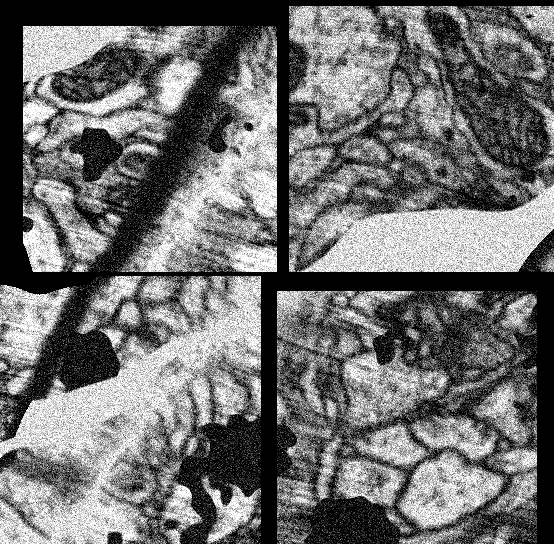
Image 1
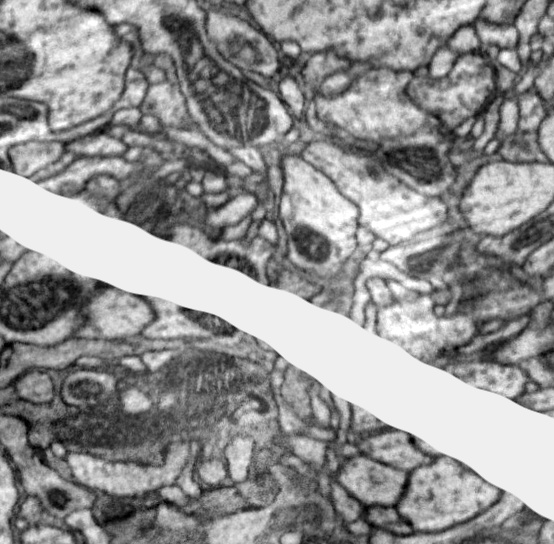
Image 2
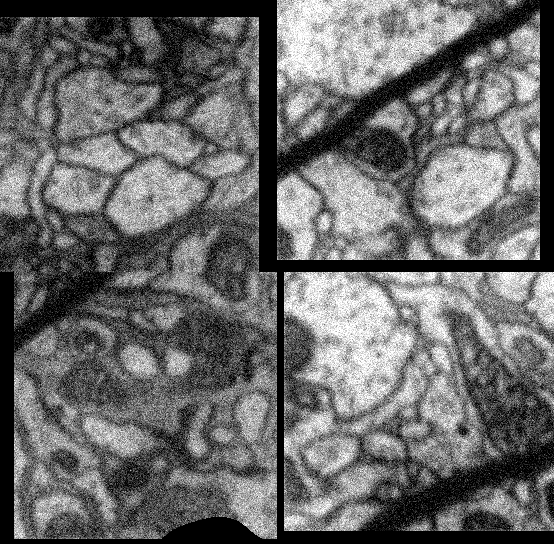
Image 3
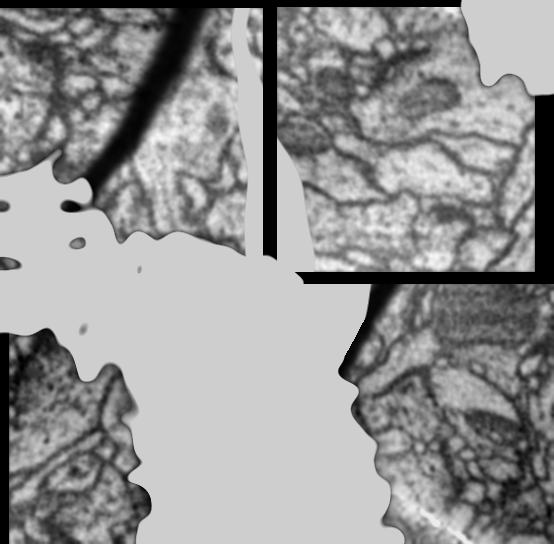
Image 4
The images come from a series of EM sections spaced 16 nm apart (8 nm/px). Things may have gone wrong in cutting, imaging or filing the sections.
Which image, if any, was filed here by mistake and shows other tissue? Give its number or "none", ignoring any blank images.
4

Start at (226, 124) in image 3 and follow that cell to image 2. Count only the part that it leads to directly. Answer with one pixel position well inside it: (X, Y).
(543, 351)

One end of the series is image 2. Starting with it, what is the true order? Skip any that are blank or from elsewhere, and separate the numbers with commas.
2, 1, 3

